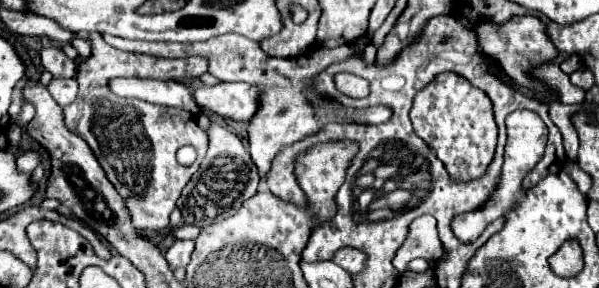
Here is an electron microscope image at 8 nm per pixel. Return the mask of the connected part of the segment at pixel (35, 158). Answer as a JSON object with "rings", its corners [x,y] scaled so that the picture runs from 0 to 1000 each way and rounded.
{"rings":[[[40,524],[40,531],[33,531],[27,545],[27,566],[30,566],[33,594],[53,601],[63,580],[63,566],[67,566],[67,531],[60,531],[60,524]]]}

